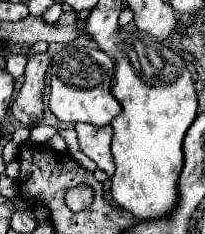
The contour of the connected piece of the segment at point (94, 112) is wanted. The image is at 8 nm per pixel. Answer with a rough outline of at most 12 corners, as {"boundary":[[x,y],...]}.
{"boundary":[[78,36],[52,56],[48,108],[110,124],[112,60]]}

